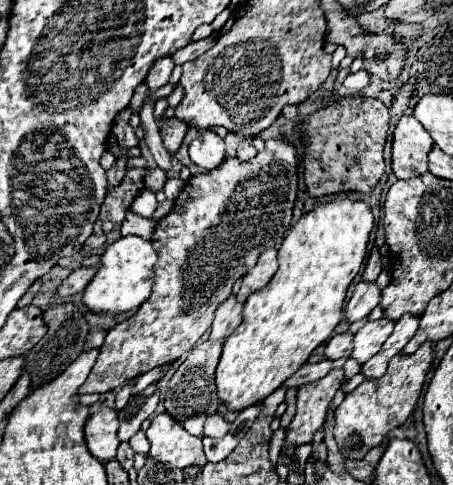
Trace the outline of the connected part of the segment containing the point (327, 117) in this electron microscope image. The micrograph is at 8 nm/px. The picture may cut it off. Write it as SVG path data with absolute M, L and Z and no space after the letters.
M340 98L332 106L320 108L310 114L310 134L304 136L304 122L300 134L304 138L304 182L312 198L320 200L340 192L362 192L370 196L374 186L384 174L384 144L388 136L390 114L388 108L376 98Z

